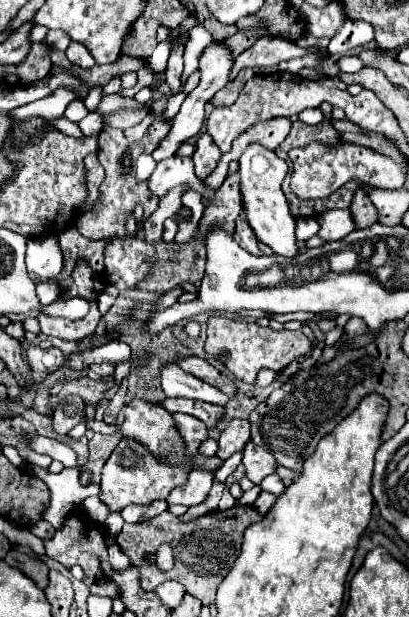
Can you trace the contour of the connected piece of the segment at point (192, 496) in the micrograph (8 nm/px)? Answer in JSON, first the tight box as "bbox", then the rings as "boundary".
{"bbox":[166,470,212,506],"boundary":[[[192,470],[188,474],[188,480],[186,484],[174,488],[174,492],[170,492],[170,496],[166,498],[168,504],[184,504],[184,506],[196,506],[200,504],[208,490],[210,490],[210,480],[212,474],[210,472],[204,472],[204,470]]]}

